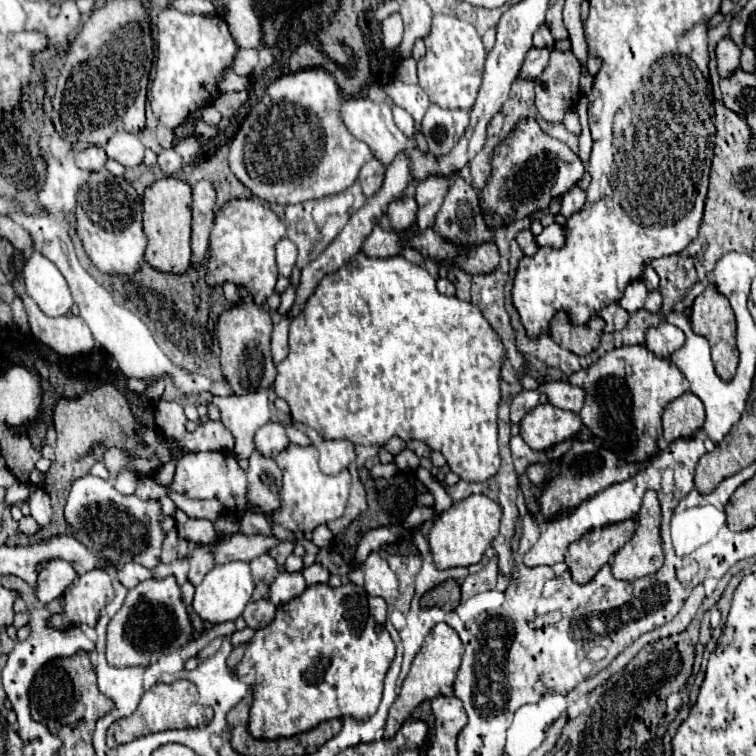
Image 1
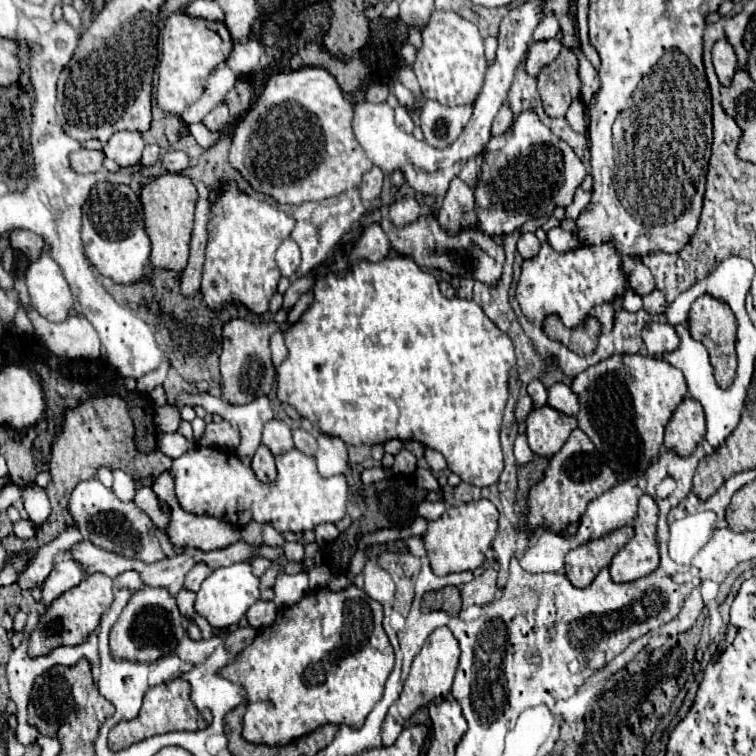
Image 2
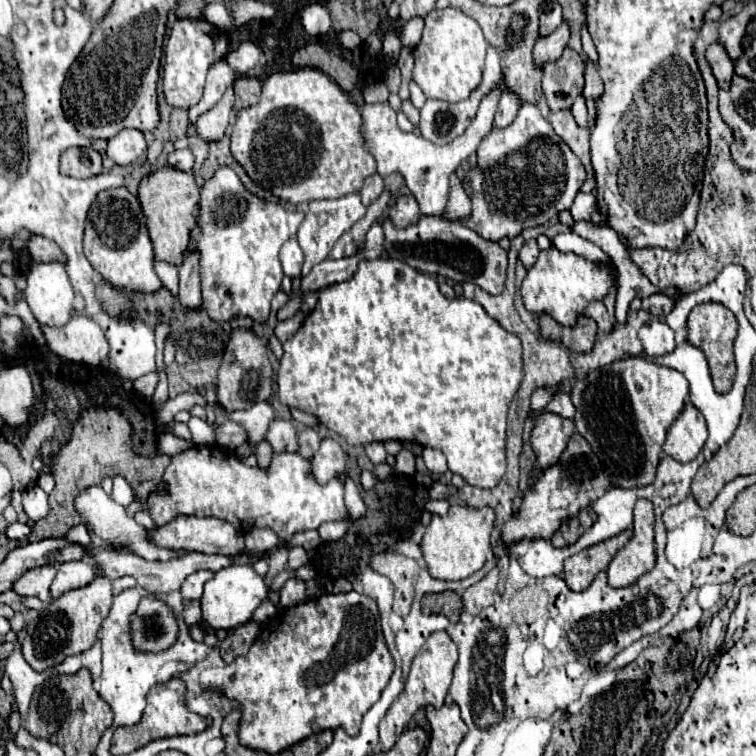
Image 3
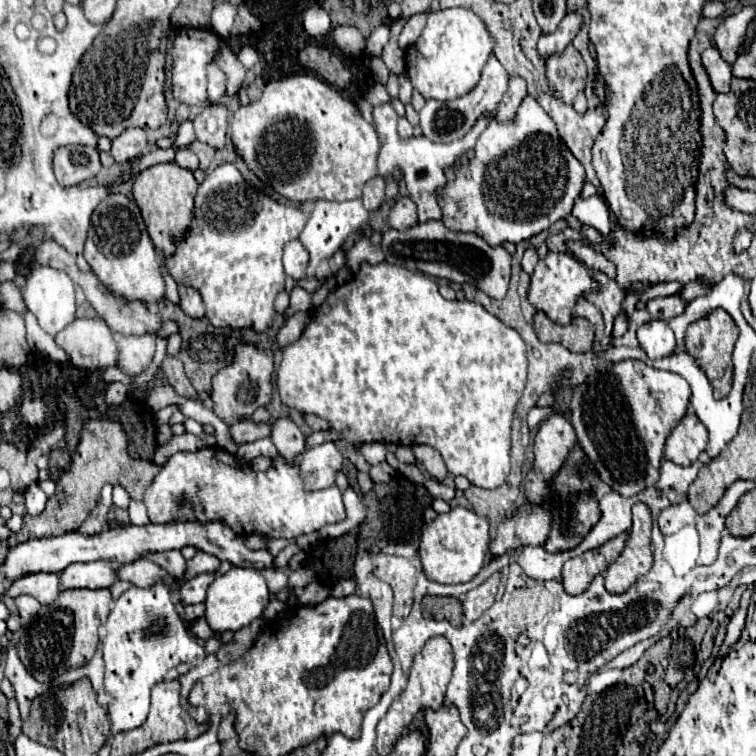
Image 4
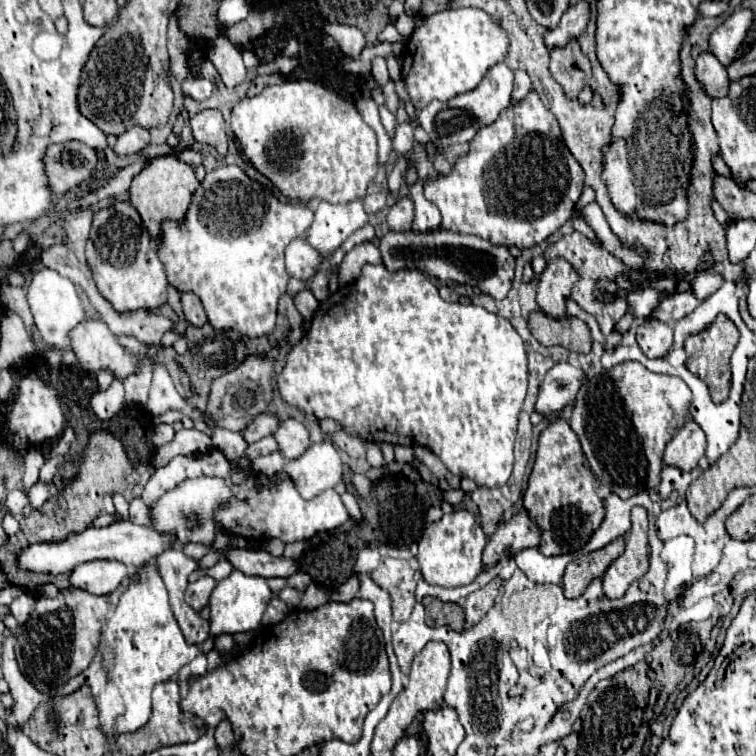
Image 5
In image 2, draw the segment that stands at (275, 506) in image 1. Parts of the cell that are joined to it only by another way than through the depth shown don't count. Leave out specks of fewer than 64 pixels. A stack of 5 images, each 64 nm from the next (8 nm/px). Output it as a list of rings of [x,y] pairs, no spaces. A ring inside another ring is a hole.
[[[260,446],[256,454],[252,456],[252,466],[254,476],[260,482],[274,482],[276,480],[276,466],[274,466],[274,456],[268,452],[268,448]]]

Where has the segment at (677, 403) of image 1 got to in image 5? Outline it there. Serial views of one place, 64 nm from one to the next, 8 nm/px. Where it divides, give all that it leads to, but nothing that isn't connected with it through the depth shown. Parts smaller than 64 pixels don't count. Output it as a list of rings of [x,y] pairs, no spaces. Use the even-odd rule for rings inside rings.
[[[688,420],[666,444],[664,464],[678,466],[682,470],[692,470],[698,466],[698,460],[704,456],[704,450],[706,450],[704,430],[694,420]]]

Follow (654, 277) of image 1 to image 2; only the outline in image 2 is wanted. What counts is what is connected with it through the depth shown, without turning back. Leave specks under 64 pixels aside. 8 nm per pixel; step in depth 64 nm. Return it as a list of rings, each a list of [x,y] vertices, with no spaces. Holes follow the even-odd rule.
[[[624,258],[622,260],[622,266],[624,266],[624,272],[626,272],[626,286],[628,288],[634,288],[638,294],[646,296],[650,294],[654,288],[656,288],[656,282],[654,282],[654,276],[652,272],[642,264],[642,260],[636,260],[636,258]]]

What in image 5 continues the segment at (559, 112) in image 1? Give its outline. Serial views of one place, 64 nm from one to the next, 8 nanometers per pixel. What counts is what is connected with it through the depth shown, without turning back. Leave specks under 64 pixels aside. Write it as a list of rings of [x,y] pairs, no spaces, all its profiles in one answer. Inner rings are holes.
[[[570,40],[564,48],[554,48],[550,52],[550,74],[564,88],[568,98],[578,96],[582,84],[590,80],[592,70],[576,40]]]

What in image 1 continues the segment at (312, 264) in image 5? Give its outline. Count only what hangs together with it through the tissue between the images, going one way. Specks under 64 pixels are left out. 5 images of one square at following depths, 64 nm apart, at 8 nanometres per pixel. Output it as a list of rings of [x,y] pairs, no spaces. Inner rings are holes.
[[[282,238],[276,246],[276,264],[278,264],[278,272],[286,278],[290,278],[290,272],[296,264],[296,244],[292,244],[288,238]]]

